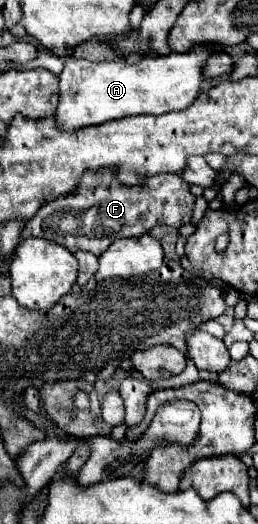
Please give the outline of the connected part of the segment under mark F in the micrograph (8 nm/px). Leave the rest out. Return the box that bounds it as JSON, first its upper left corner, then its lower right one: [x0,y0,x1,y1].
[20,168,196,256]

